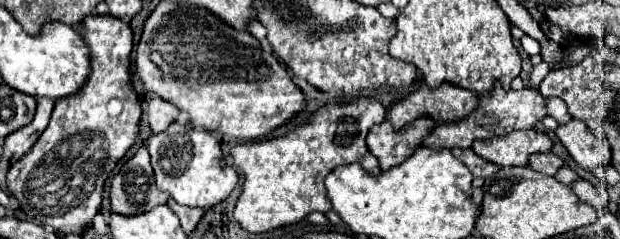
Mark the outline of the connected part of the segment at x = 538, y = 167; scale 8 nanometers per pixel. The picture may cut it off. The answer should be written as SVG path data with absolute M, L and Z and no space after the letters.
M536 153L536 157L532 157L532 161L530 161L530 169L552 175L552 177L558 173L558 169L562 165L566 165L564 159L554 153Z

